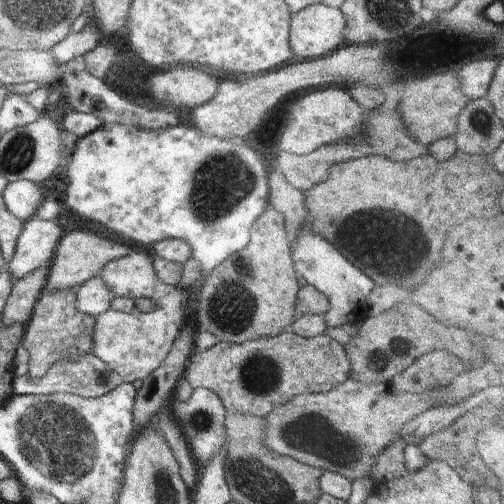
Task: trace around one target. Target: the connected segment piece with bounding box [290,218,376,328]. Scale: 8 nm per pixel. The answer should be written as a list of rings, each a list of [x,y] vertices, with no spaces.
[[[308,218],[308,222],[303,224],[293,239],[290,239],[294,270],[308,282],[308,285],[317,288],[329,300],[330,308],[323,314],[327,327],[345,325],[356,316],[358,320],[364,320],[373,312],[367,298],[376,284],[369,276],[350,264],[329,240],[322,238],[322,235],[311,227],[310,222]]]

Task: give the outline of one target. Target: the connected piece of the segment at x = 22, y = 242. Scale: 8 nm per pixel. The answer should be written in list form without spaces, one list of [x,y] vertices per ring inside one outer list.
[[[30,218],[23,223],[12,260],[6,266],[15,280],[37,268],[48,267],[62,238],[62,231],[56,219],[45,221]]]

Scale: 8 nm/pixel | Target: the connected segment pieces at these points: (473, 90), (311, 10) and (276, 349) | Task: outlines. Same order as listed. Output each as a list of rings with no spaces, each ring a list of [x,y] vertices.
[[[498,58],[482,59],[470,62],[460,70],[459,79],[462,80],[462,90],[469,100],[487,96],[488,86],[494,78],[498,63]]]
[[[322,3],[313,4],[297,12],[291,19],[290,24],[290,46],[302,58],[322,57],[346,43],[343,34],[347,28],[347,22],[340,9],[335,9]]]
[[[290,326],[282,331],[280,334],[277,334],[273,337],[259,338],[253,341],[248,341],[242,344],[234,344],[231,342],[219,342],[215,344],[212,348],[206,349],[204,352],[192,353],[189,356],[188,363],[185,367],[185,372],[182,377],[186,378],[187,381],[191,384],[192,388],[204,387],[210,389],[212,392],[215,392],[216,396],[219,396],[219,399],[224,405],[225,411],[227,414],[231,415],[252,415],[255,417],[266,418],[272,411],[275,411],[277,408],[284,406],[287,402],[290,402],[295,396],[300,395],[309,395],[314,393],[325,393],[329,390],[332,390],[334,387],[342,384],[346,379],[350,378],[349,374],[351,372],[351,364],[346,351],[344,350],[343,345],[338,341],[335,341],[333,338],[330,338],[328,335],[318,335],[315,337],[301,337],[298,336]]]

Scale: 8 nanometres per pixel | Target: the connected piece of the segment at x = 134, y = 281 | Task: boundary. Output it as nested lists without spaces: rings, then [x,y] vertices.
[[[146,248],[107,262],[98,275],[115,292],[115,296],[131,299],[144,296],[155,302],[154,310],[149,313],[134,310],[126,314],[110,308],[95,317],[94,354],[108,363],[122,377],[124,383],[144,380],[162,361],[167,360],[173,342],[186,324],[191,293],[179,285],[167,285],[159,281],[153,269],[152,257],[146,252]]]

